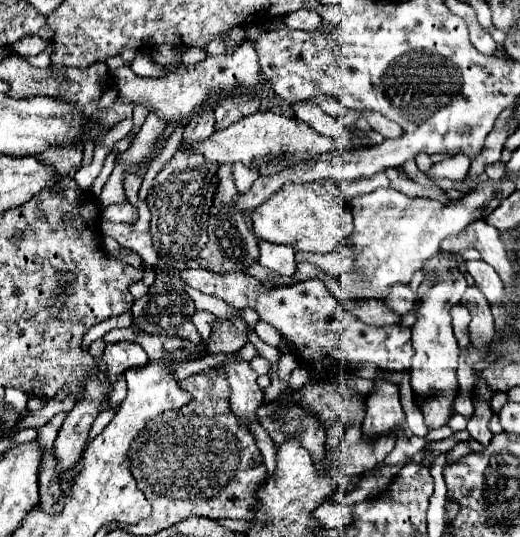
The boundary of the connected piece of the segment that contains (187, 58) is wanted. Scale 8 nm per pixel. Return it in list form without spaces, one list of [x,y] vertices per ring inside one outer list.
[[[184,48],[182,50],[182,64],[196,66],[202,58],[206,58],[206,52],[202,48]]]

